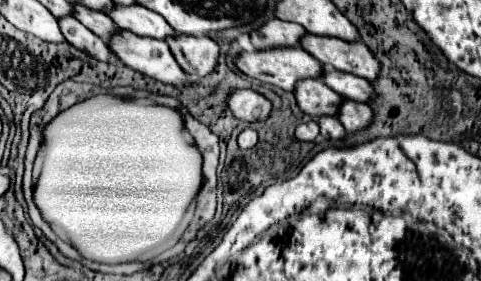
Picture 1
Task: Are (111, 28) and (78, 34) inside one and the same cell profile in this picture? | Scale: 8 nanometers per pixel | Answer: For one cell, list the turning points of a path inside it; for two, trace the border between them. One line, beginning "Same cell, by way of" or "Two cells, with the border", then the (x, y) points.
Two cells, with the border (76, 16), (85, 27), (88, 27), (101, 39), (108, 40)

